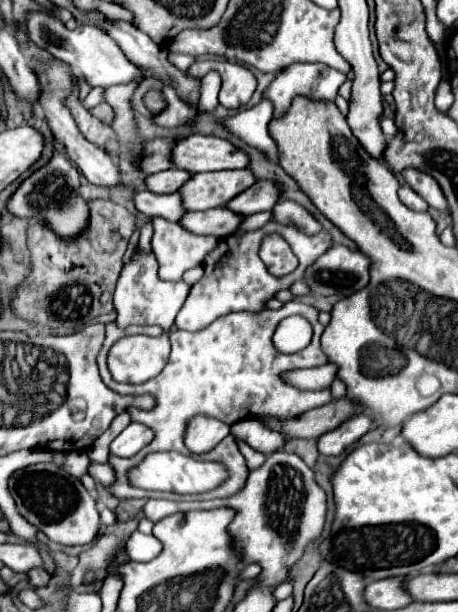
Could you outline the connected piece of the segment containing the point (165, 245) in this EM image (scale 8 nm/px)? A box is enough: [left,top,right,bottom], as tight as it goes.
[152,219,218,281]

